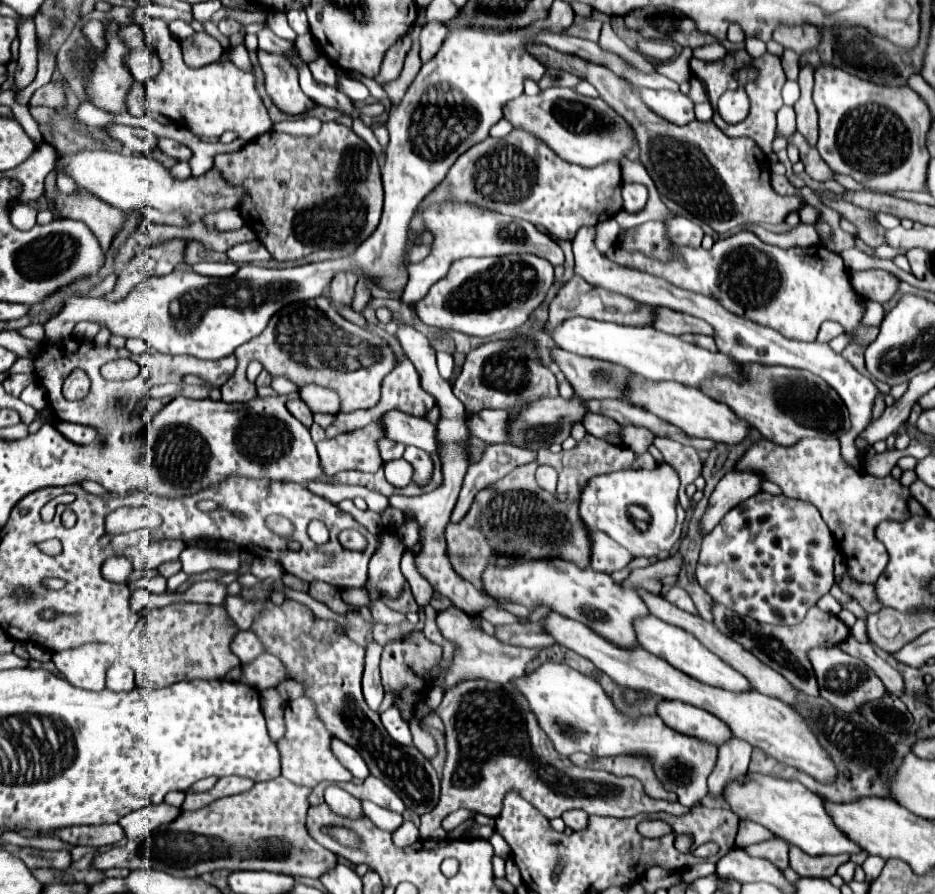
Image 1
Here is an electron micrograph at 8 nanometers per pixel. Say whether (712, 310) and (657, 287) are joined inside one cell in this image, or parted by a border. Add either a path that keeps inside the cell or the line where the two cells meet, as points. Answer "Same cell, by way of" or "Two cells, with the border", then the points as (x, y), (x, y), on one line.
Same cell, by way of (704, 310), (678, 304)

